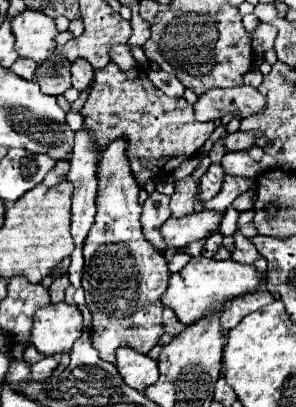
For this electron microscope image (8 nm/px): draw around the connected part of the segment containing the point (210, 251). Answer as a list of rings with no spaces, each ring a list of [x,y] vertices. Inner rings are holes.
[[[214,234],[214,236],[210,236],[210,238],[204,242],[202,256],[206,256],[206,258],[212,258],[220,246],[222,246],[222,234]]]

